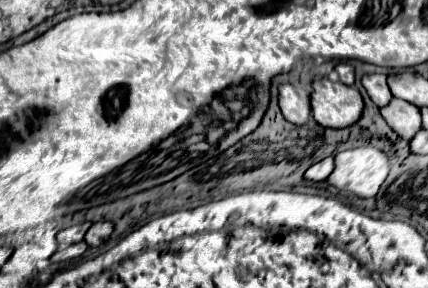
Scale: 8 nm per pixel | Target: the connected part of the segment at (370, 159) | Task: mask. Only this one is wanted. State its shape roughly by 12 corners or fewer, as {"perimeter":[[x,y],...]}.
{"perimeter":[[382,150],[338,152],[328,184],[374,198],[388,176]]}

